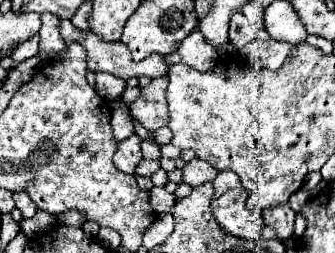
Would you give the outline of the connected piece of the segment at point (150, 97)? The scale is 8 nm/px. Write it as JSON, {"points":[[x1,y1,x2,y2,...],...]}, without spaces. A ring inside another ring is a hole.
{"points":[[153,79,149,87,141,91,141,97,129,105,133,117,147,129,155,131,167,125,167,79]]}

